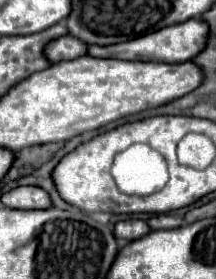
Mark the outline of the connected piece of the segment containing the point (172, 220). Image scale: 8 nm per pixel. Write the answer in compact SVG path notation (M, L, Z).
M152 215L148 219L150 229L176 229L184 225L184 219L178 215Z

